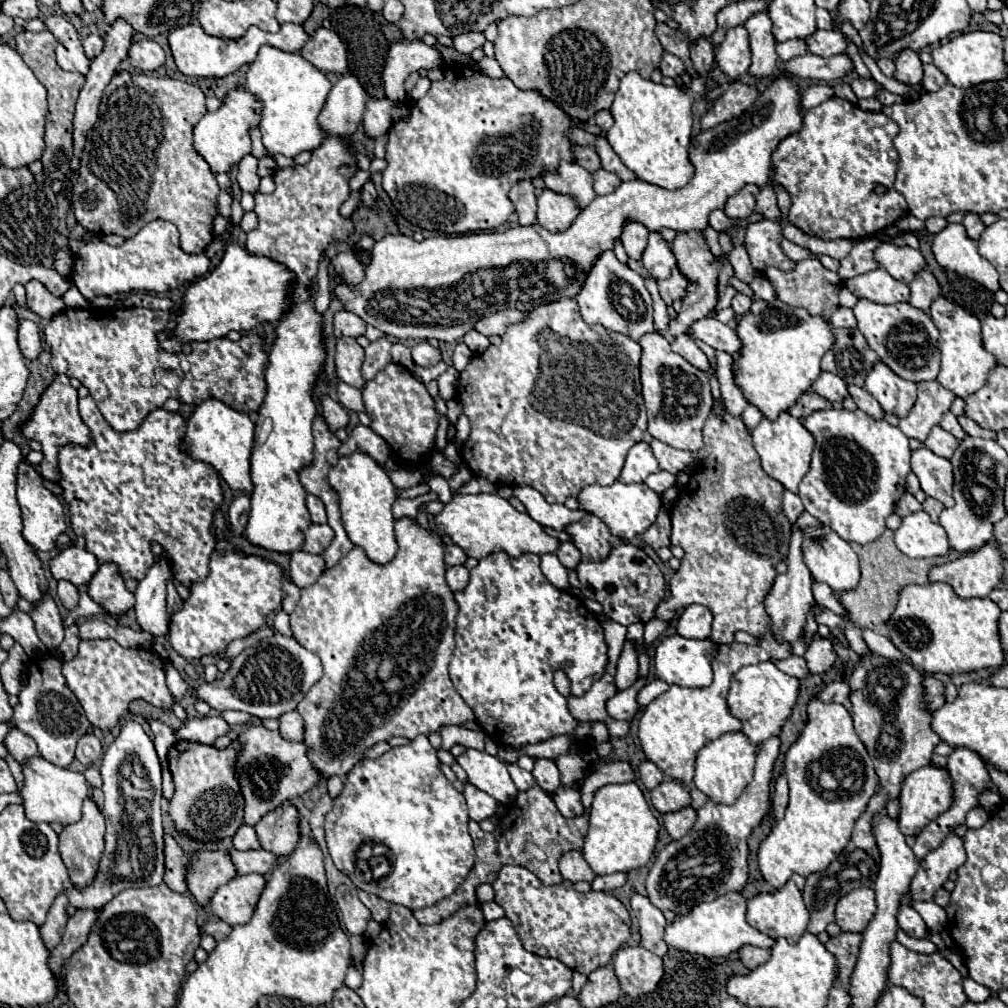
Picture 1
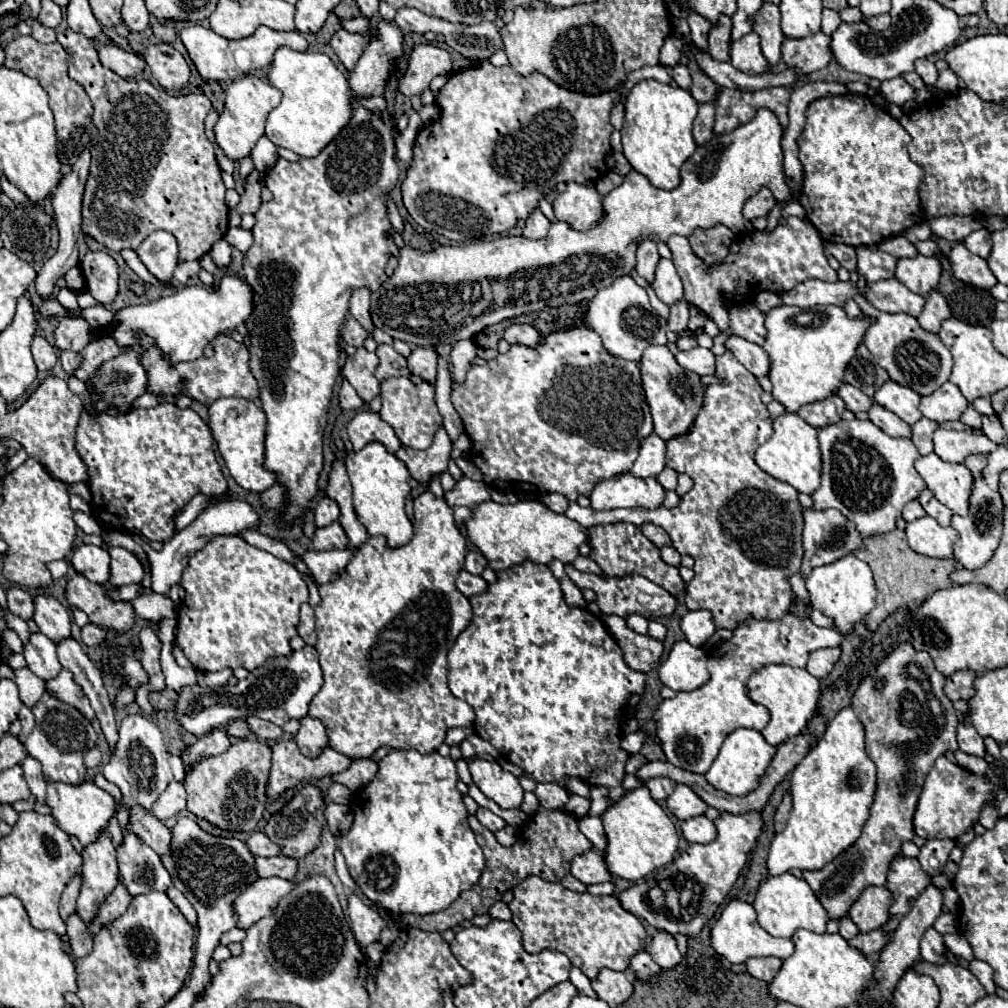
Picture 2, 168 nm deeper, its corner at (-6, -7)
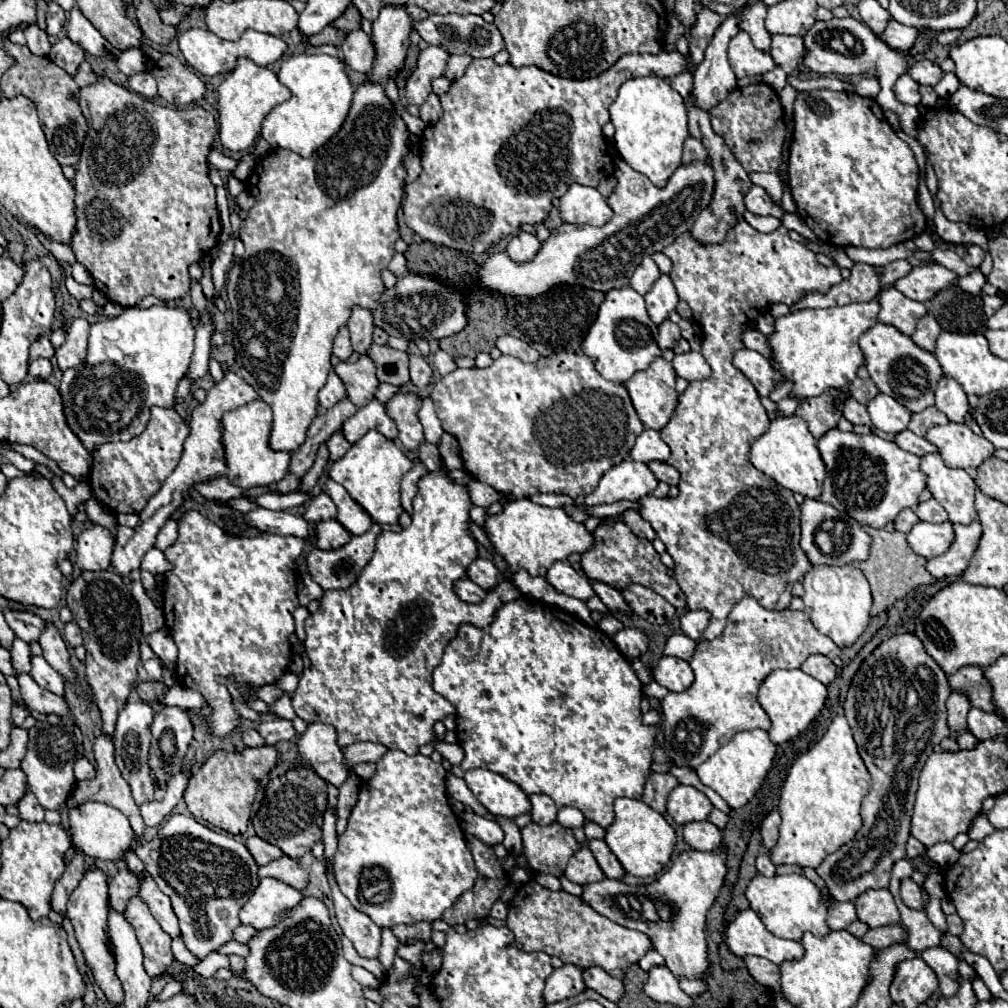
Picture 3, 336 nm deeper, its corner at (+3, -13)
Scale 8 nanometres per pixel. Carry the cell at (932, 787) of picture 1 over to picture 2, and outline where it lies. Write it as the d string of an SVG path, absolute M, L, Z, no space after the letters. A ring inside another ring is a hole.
M941 755L931 773L925 779L917 811L915 811L915 833L923 839L959 839L963 833L971 831L979 819L979 811L993 797L993 783L987 775L971 773L957 763L951 763L945 755Z

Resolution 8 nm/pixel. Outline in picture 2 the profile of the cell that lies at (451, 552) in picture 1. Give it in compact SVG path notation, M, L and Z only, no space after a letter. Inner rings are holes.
M471 551L465 559L465 569L473 575L481 575L483 569L489 565L489 561L479 553L479 551Z

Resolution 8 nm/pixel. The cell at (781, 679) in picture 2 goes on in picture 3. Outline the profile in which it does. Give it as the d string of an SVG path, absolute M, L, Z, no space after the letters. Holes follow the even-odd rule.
M800 669L772 671L762 681L760 691L758 691L758 703L768 713L770 723L772 723L768 729L768 737L772 739L772 743L776 743L776 745L784 743L784 741L800 735L802 731L806 731L806 727L820 715L824 701L826 701L826 687L820 681L816 681L814 677L802 673Z

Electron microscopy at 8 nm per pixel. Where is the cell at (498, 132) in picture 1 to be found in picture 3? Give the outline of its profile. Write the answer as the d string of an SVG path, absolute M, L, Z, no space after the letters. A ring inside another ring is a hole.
M680 51L624 55L606 73L576 81L560 79L538 67L516 69L512 65L496 65L494 59L474 59L468 71L440 95L444 115L422 133L422 173L414 183L406 185L408 193L404 199L404 209L420 213L420 221L406 221L406 225L426 241L458 251L484 253L502 237L516 233L522 223L534 225L544 221L552 209L552 201L562 197L570 183L598 187L600 179L614 173L602 127L610 121L608 107L614 103L624 79L634 79L636 75L666 79L678 75L684 67L694 71L692 59Z

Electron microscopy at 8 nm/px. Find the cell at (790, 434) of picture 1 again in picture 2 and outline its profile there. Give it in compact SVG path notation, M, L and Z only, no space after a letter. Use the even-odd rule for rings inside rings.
M797 413L779 415L775 419L773 429L775 433L771 435L771 439L765 441L755 453L757 465L765 473L773 475L775 479L781 479L793 485L799 493L811 495L821 485L821 451L819 451L819 441L817 441L817 429L811 427Z

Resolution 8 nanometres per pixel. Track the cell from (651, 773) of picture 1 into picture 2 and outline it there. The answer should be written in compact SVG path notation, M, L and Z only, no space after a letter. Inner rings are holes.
M653 777L653 779L647 781L647 787L649 787L651 797L653 797L655 801L667 799L667 797L673 793L675 785L677 785L677 783L675 783L673 779L669 779L669 777Z

